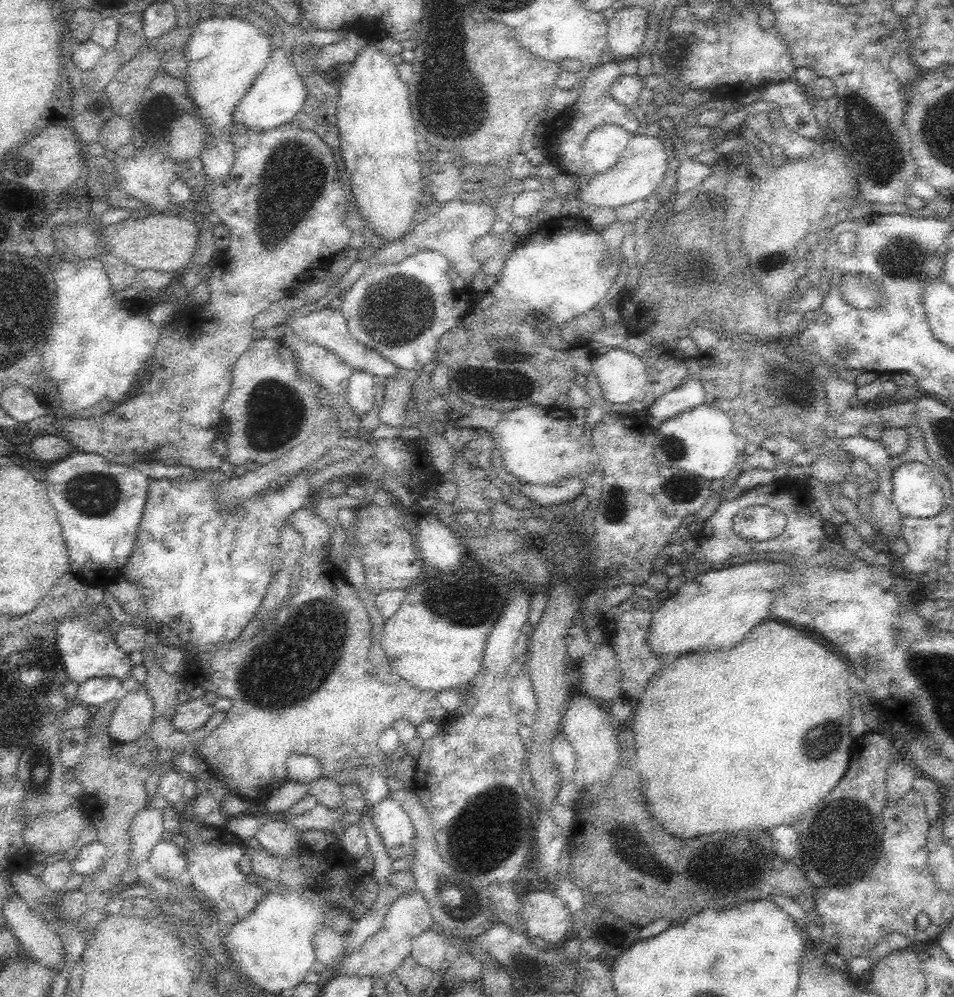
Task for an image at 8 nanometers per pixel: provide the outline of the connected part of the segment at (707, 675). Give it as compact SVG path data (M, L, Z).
M762 622L750 632L736 648L732 650L716 650L714 652L686 652L668 659L665 665L648 681L645 690L639 696L640 702L634 706L632 732L636 744L642 770L642 790L648 802L648 812L662 822L662 826L674 836L684 838L700 838L714 832L738 832L740 828L772 828L778 824L796 824L806 810L824 800L828 792L843 779L846 774L854 739L850 736L852 710L855 705L850 702L854 695L848 687L851 665L842 660L842 656L828 650L824 644L810 638L804 632L798 632L792 626L784 626L778 622Z

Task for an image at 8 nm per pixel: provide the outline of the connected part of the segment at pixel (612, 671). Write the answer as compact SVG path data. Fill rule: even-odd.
M606 644L596 646L588 656L584 656L579 668L582 673L577 674L578 682L582 684L584 694L587 697L597 700L606 708L610 708L615 701L622 700L624 694L619 684L622 673L612 647L606 646Z

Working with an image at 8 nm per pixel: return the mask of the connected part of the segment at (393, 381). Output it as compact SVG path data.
M401 369L396 376L388 377L388 384L381 387L384 392L382 404L379 405L381 424L394 428L403 426L407 418L407 403L414 397L417 374L418 371Z

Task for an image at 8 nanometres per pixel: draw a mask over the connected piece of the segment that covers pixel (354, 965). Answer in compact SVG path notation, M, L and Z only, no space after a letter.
M414 887L404 889L396 902L388 909L382 928L368 938L360 948L349 954L346 975L358 977L388 978L402 965L411 954L413 940L428 930L435 929L437 922L431 915L424 895Z

